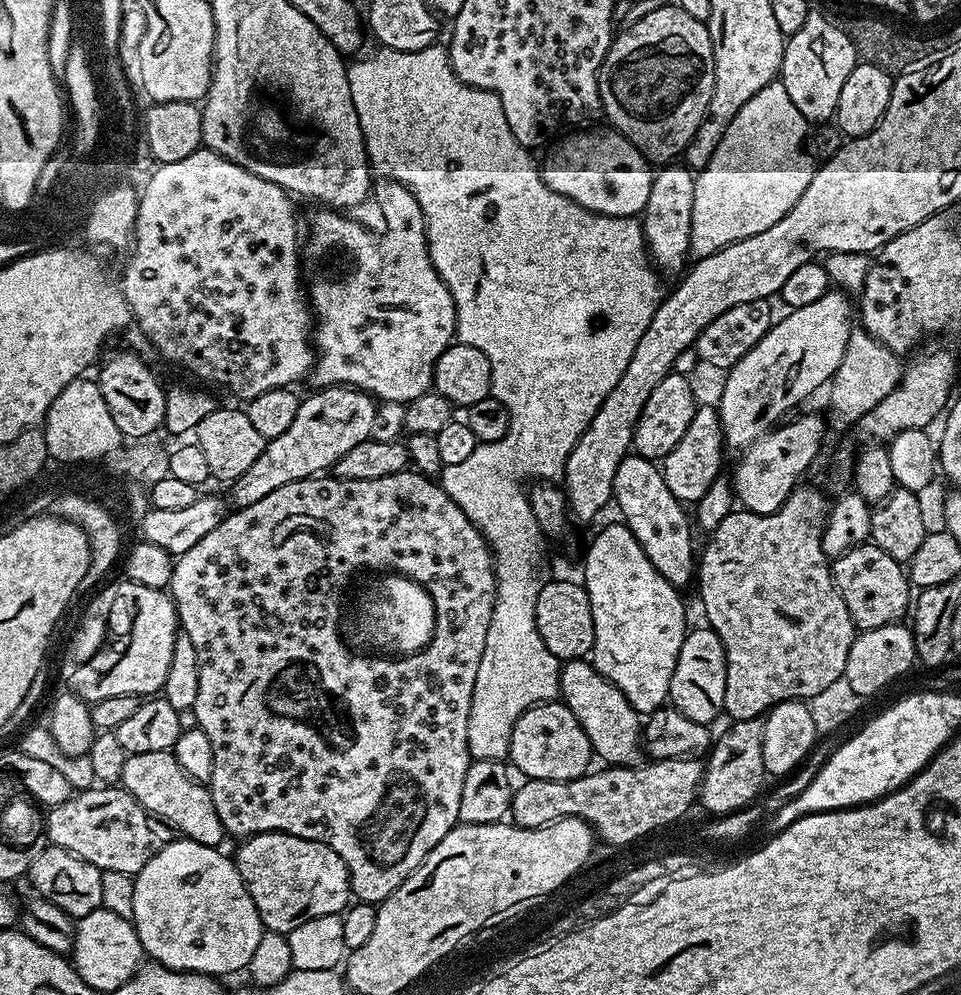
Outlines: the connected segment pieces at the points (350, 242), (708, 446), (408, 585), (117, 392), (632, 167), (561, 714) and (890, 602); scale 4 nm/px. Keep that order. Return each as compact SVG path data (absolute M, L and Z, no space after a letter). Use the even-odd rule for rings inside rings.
M387 178L381 179L374 188L374 200L376 196L376 204L380 207L380 216L384 219L384 233L379 236L376 232L371 232L368 228L363 228L356 220L351 220L351 215L345 214L340 210L316 210L312 216L312 221L309 222L308 228L306 224L306 235L302 240L302 268L306 273L306 295L310 305L310 311L314 317L314 348L318 355L314 360L314 367L310 373L310 380L316 383L317 389L321 388L335 388L337 386L347 386L356 389L358 392L367 392L369 396L375 398L377 401L383 402L383 400L389 400L392 404L400 404L399 406L406 406L414 398L418 398L422 394L426 394L433 387L432 375L434 374L434 366L438 362L438 358L441 356L449 344L453 343L456 336L456 307L454 306L454 298L450 294L450 290L446 286L446 282L438 274L438 270L432 265L432 259L428 253L428 231L426 230L426 222L424 221L424 215L422 214L422 206L418 206L418 198L414 198L414 194L406 186L402 186L396 180L389 180Z
M697 407L694 418L690 418L690 426L686 434L682 434L682 442L670 450L670 454L662 461L662 471L666 486L670 486L670 494L678 498L685 505L695 505L696 501L710 490L710 486L721 475L720 463L726 453L724 427L720 425L720 413L715 407Z
M399 574L389 575L380 584L380 588L372 588L368 592L368 600L360 600L356 604L356 640L365 644L365 649L376 654L395 654L407 656L410 652L419 652L425 648L434 630L434 618L436 611L432 605L432 599L427 590L421 584L415 584L407 576Z
M132 352L114 353L101 366L98 383L102 398L106 398L106 406L110 406L110 418L114 418L114 426L118 426L121 437L148 438L156 427L163 425L166 388L160 385L159 378L148 369L142 357Z
M588 130L573 131L568 134L573 136L565 135L560 138L565 140L557 139L547 149L548 157L540 164L540 176L546 182L546 186L578 202L578 206L603 216L639 217L646 206L646 198L650 198L650 186L654 175L653 169L648 169L648 157L639 152L618 131L584 131Z
M549 702L536 704L520 715L518 722L512 728L507 759L515 771L517 768L521 772L521 777L530 780L573 780L585 775L593 767L594 753L590 746L590 738L586 738L586 730L578 726L578 718L574 718L572 711L563 702Z
M871 542L858 545L836 558L832 563L832 576L846 602L847 612L859 631L877 629L893 624L907 613L912 602L912 584L903 563L886 554Z

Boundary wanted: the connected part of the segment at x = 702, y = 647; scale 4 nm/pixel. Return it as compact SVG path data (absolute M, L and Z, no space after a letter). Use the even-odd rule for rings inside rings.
M707 626L696 628L685 635L682 650L678 650L678 662L674 666L674 678L670 678L668 699L671 707L677 708L694 722L711 725L712 720L722 716L726 698L726 654L718 634Z

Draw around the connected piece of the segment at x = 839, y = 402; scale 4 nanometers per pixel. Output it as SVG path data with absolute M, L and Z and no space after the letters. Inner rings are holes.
M862 328L853 329L847 340L846 352L842 356L838 370L830 381L830 402L836 412L830 416L829 428L825 431L827 443L839 440L842 432L856 422L861 422L870 410L897 388L903 376L903 363L895 352L882 346Z

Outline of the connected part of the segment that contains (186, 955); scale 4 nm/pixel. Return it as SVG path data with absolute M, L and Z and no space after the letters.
M173 838L136 873L131 921L136 925L140 945L155 963L164 964L176 972L201 972L207 976L225 978L231 972L243 973L250 958L254 958L254 949L266 929L235 863L229 857L227 860L222 853L220 848Z

